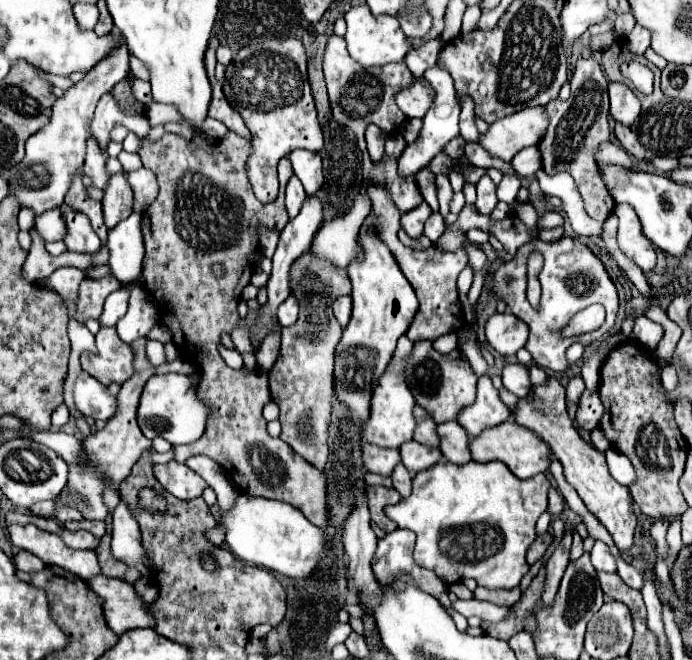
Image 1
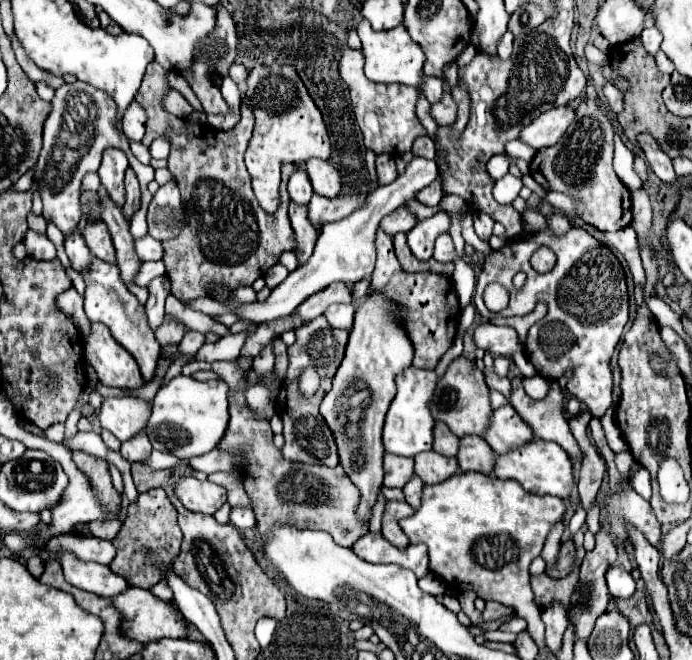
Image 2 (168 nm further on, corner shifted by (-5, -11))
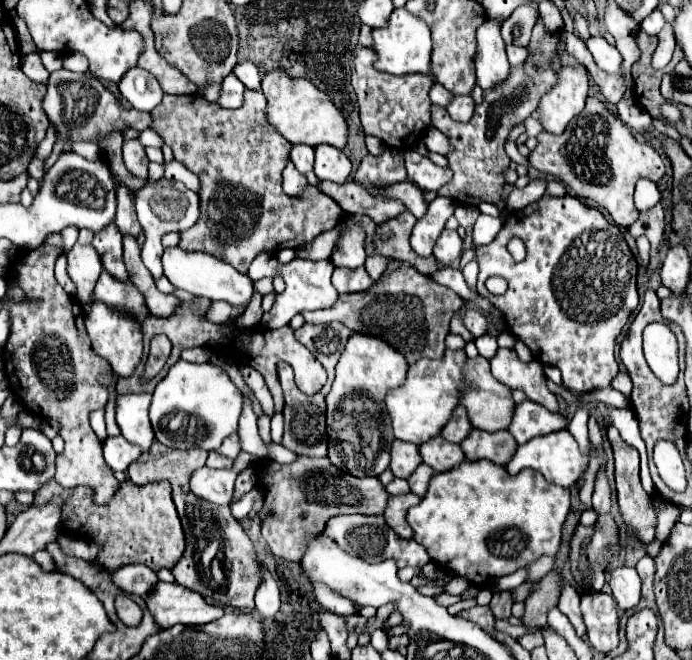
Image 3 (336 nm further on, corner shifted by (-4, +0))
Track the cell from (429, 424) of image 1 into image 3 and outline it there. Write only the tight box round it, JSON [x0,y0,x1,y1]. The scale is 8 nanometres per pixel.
[440,405,472,443]

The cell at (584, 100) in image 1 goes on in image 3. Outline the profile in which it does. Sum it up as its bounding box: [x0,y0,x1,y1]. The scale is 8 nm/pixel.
[528,97,664,227]

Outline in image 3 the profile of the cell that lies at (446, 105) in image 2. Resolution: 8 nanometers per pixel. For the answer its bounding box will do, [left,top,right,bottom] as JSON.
[446,97,476,123]

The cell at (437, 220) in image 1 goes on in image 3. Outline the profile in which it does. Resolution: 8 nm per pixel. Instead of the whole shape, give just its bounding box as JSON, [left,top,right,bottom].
[434,229,462,265]

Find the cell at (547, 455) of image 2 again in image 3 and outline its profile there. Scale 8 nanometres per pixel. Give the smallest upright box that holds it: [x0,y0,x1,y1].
[506,429,588,487]

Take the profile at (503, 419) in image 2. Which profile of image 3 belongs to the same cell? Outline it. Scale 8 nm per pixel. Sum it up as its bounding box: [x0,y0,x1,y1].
[508,401,568,445]

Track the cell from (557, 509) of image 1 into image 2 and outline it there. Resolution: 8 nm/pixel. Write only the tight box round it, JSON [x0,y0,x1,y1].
[541,520,563,566]

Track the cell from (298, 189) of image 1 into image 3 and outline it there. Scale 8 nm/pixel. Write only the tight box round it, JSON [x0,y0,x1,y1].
[290,145,314,173]

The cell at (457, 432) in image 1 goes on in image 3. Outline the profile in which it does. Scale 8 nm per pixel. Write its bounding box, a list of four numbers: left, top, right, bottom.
[460,429,516,465]

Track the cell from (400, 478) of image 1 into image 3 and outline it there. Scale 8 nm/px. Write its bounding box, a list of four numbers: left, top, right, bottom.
[408,463,434,497]

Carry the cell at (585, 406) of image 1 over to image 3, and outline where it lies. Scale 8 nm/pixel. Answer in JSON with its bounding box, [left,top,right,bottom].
[608,427,656,543]

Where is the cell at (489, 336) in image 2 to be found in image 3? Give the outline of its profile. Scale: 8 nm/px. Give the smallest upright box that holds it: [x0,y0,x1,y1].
[462,307,490,337]

